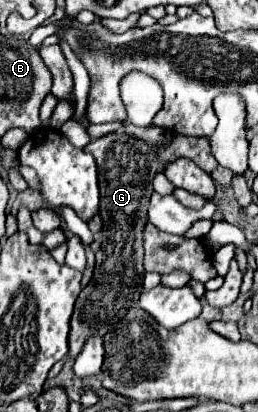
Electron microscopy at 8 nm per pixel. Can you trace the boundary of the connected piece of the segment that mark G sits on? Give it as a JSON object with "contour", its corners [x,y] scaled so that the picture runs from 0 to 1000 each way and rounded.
{"contour":[[[434,320],[380,340],[349,340],[326,354],[326,369],[349,369],[380,398],[380,442],[388,442],[388,524],[403,534],[388,607],[372,612],[372,650],[364,675],[310,709],[295,728],[295,748],[271,777],[271,816],[264,816],[264,869],[295,869],[318,850],[326,830],[349,816],[411,816],[504,748],[519,748],[550,714],[550,675],[558,675],[558,602],[550,602],[550,553],[574,534],[574,485],[589,471],[589,432],[605,417],[628,417],[636,398],[682,388],[690,379],[752,388],[775,408],[822,422],[845,408],[814,369],[806,335],[729,335],[674,330],[651,359],[597,364],[535,335],[512,335],[481,320]]]}

